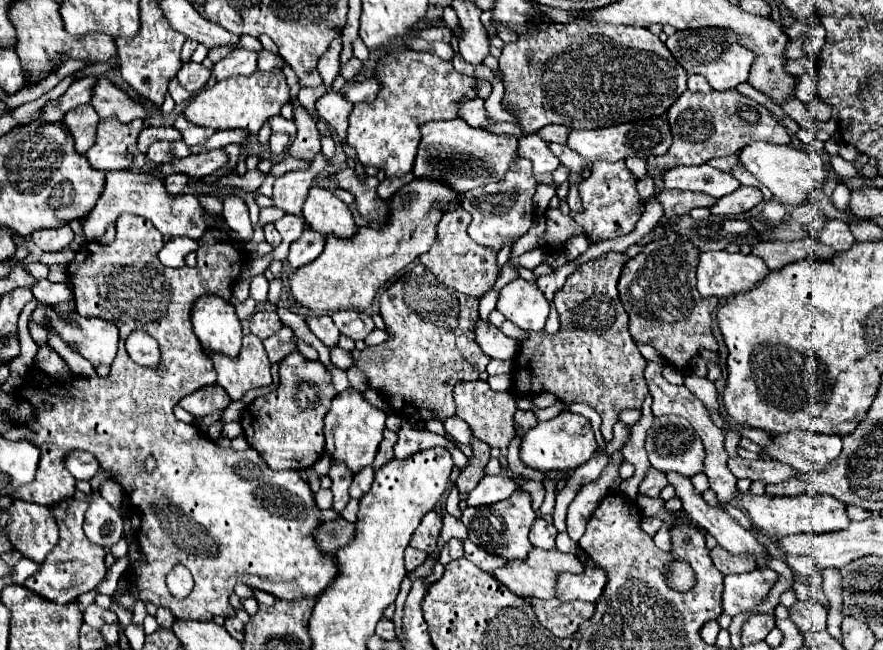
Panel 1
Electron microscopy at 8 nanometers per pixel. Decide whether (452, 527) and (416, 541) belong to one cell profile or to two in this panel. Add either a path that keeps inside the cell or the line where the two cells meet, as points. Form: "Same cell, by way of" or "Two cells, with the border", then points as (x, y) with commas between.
Two cells, with the border (435, 552), (435, 550), (437, 550), (437, 544), (443, 527), (443, 517)

